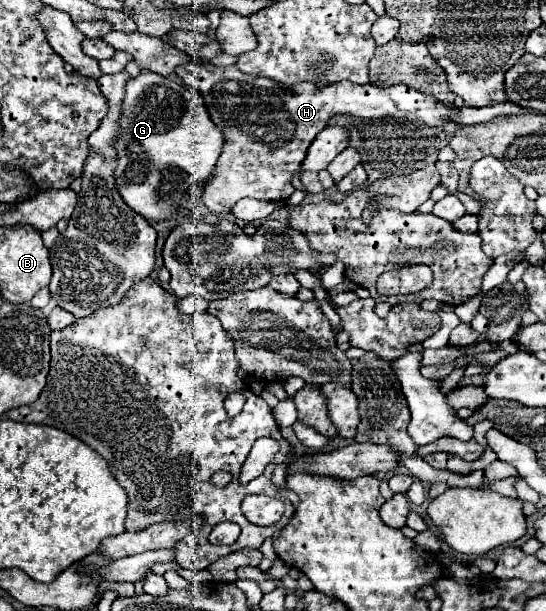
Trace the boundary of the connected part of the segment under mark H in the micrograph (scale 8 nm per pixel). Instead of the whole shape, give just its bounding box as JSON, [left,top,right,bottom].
[175,60,457,214]

